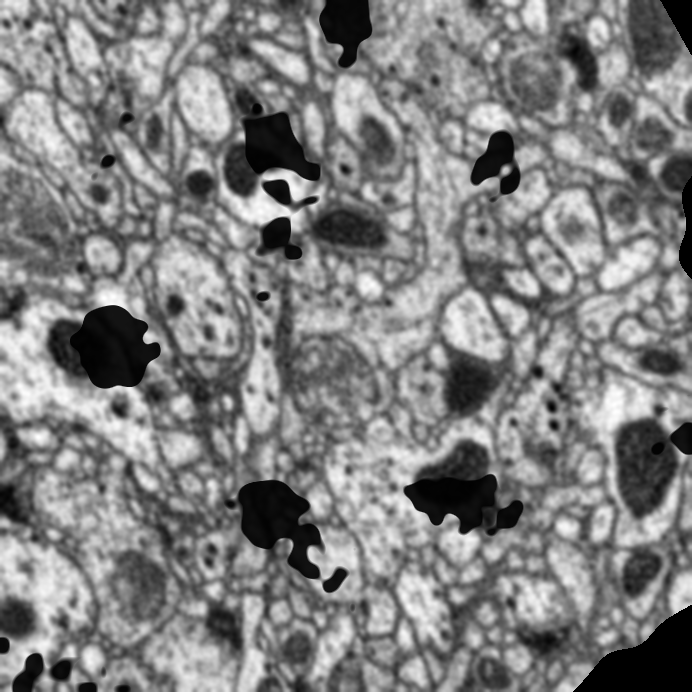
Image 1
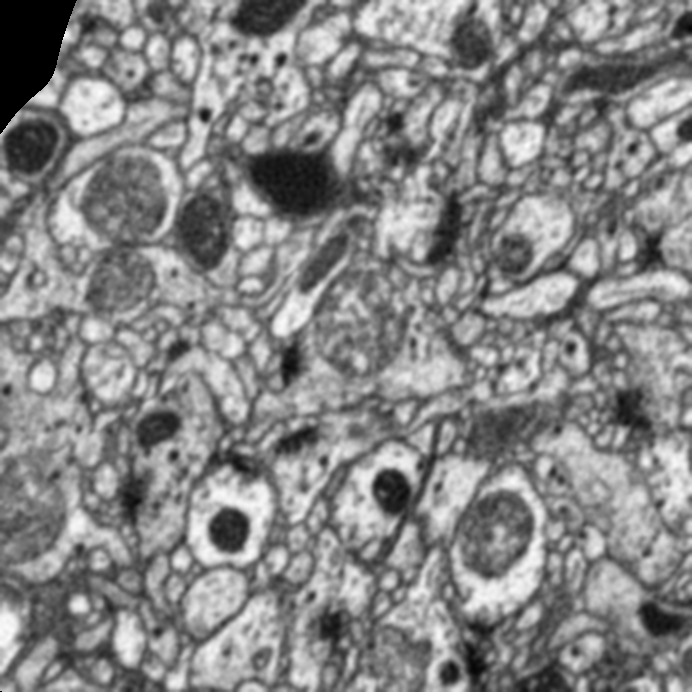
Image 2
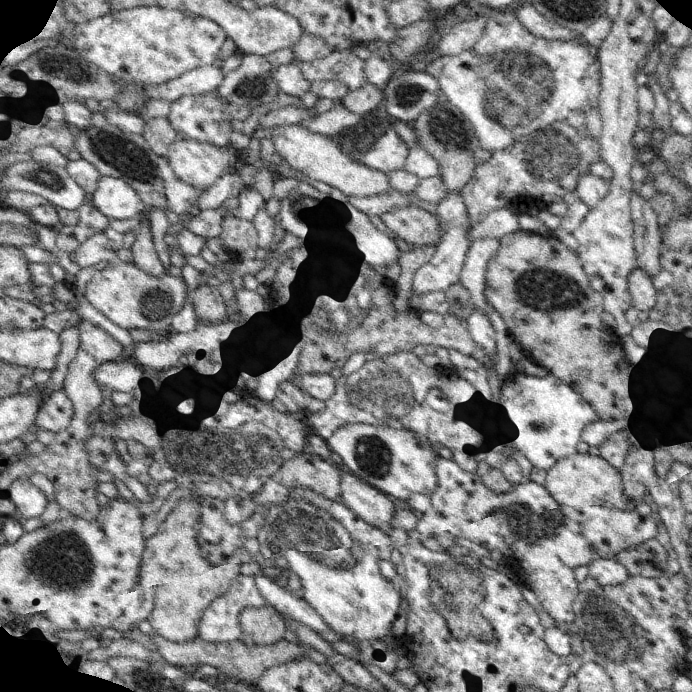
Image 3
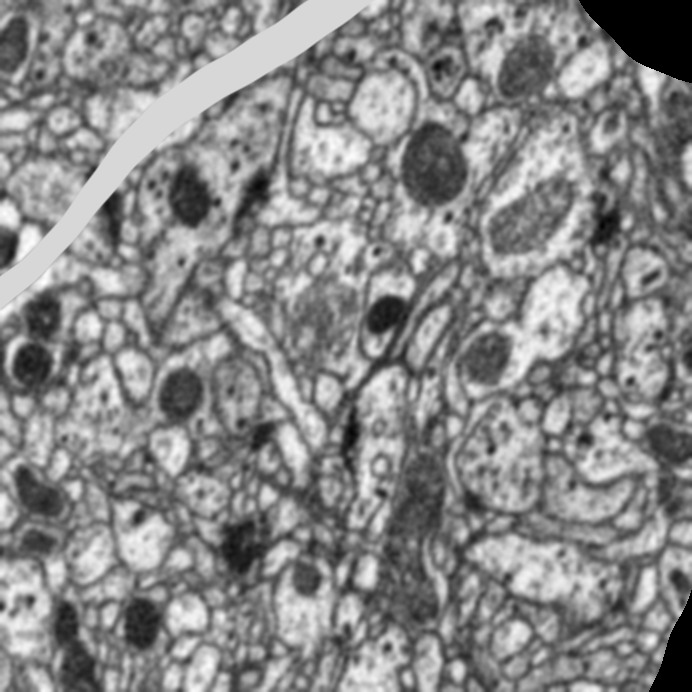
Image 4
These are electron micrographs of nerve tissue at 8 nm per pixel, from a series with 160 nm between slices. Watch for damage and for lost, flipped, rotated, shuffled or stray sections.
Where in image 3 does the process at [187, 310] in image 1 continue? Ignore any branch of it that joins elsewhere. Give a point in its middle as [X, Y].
[397, 463]

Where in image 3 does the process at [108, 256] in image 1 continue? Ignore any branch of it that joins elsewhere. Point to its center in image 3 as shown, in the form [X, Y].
[372, 507]

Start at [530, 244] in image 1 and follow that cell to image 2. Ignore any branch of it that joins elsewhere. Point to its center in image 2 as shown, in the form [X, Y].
[248, 26]

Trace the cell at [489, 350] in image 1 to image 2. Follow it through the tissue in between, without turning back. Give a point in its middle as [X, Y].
[247, 234]

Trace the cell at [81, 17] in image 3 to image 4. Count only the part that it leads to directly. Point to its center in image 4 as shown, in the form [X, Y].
[1, 676]

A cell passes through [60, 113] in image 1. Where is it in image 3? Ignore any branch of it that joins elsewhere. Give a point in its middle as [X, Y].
[545, 530]

